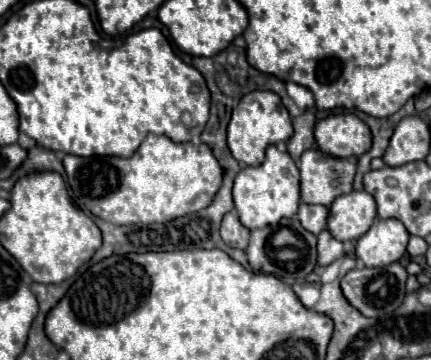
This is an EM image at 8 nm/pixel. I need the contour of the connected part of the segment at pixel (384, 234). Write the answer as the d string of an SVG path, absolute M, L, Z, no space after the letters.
M376 219L356 243L356 257L366 267L384 267L406 253L408 231L396 219Z

